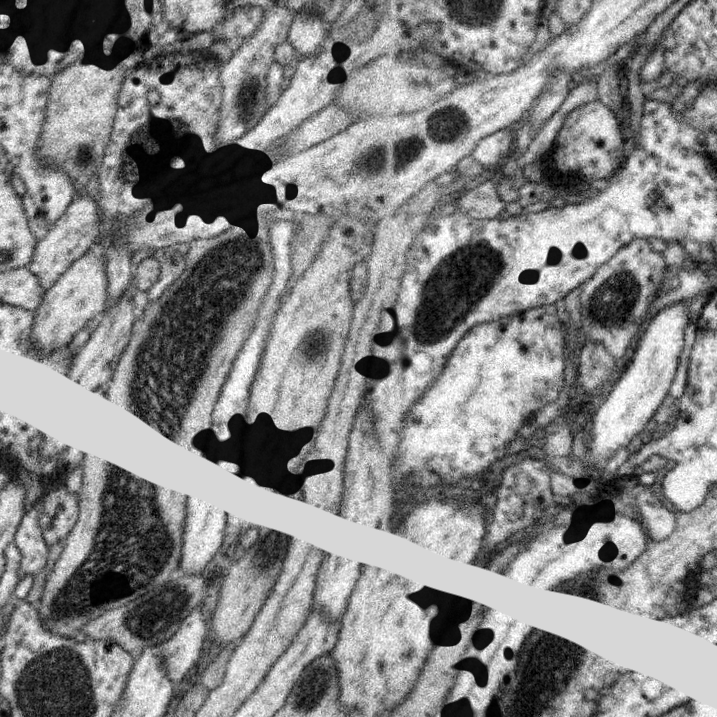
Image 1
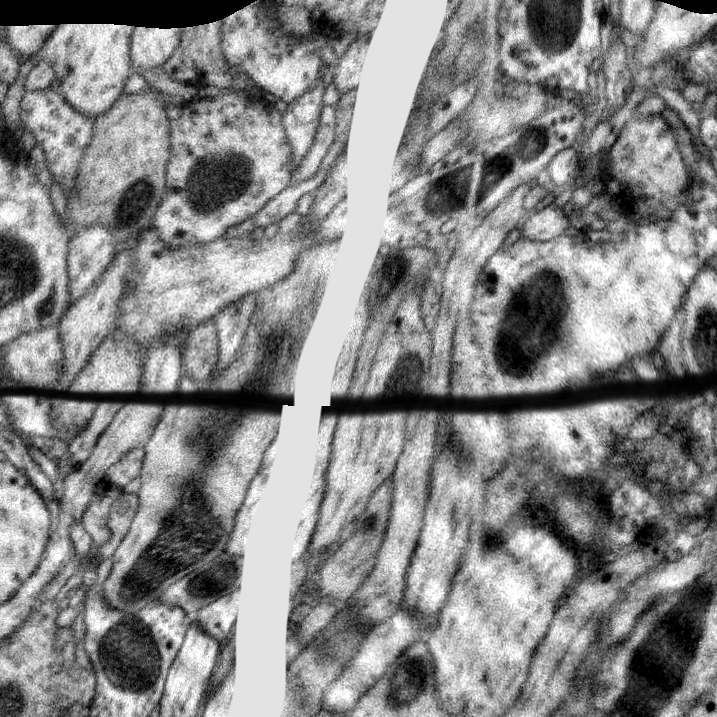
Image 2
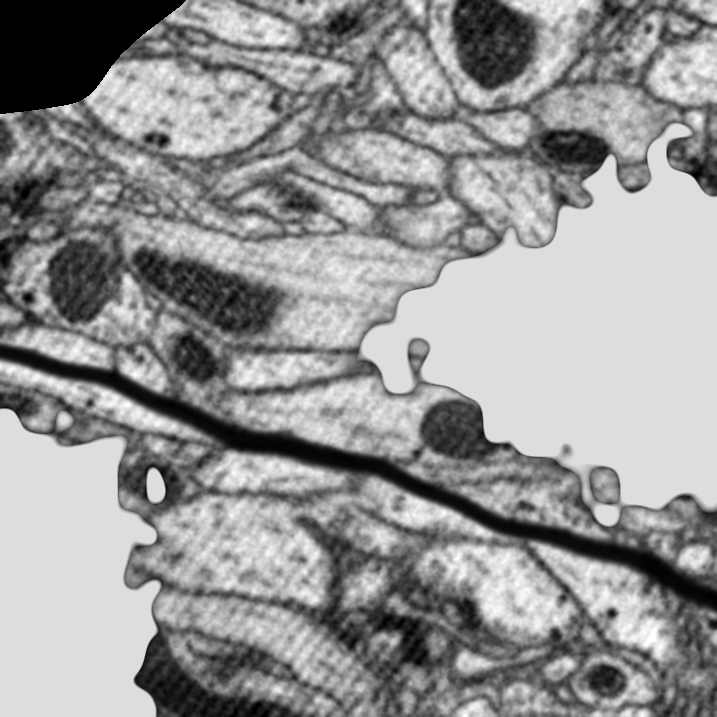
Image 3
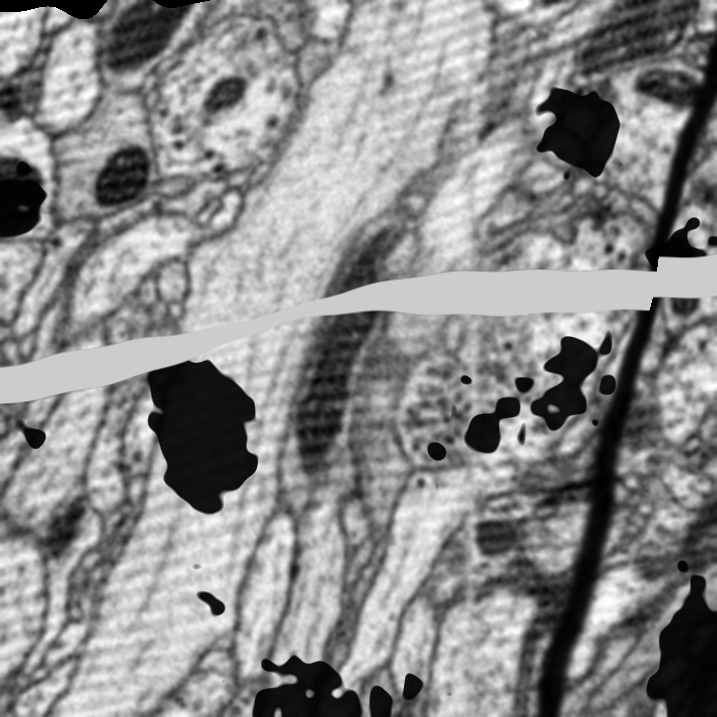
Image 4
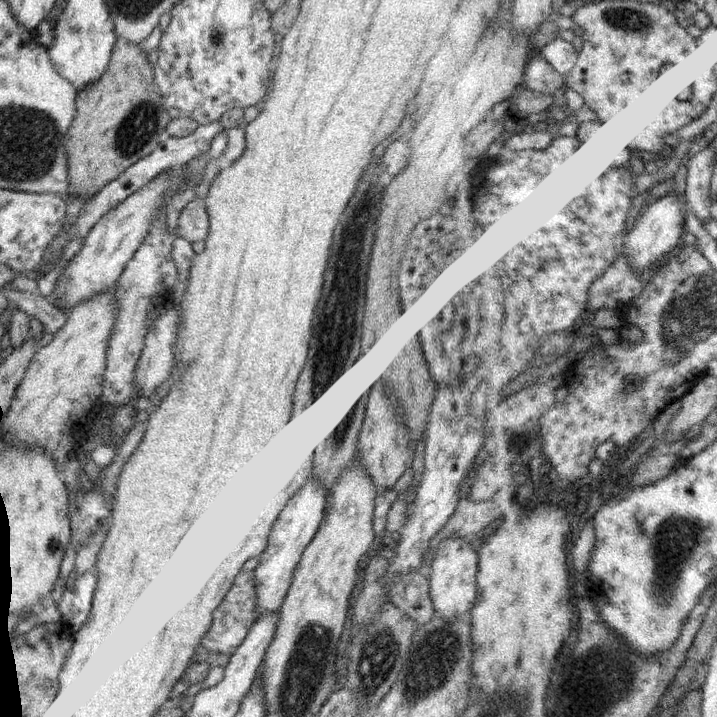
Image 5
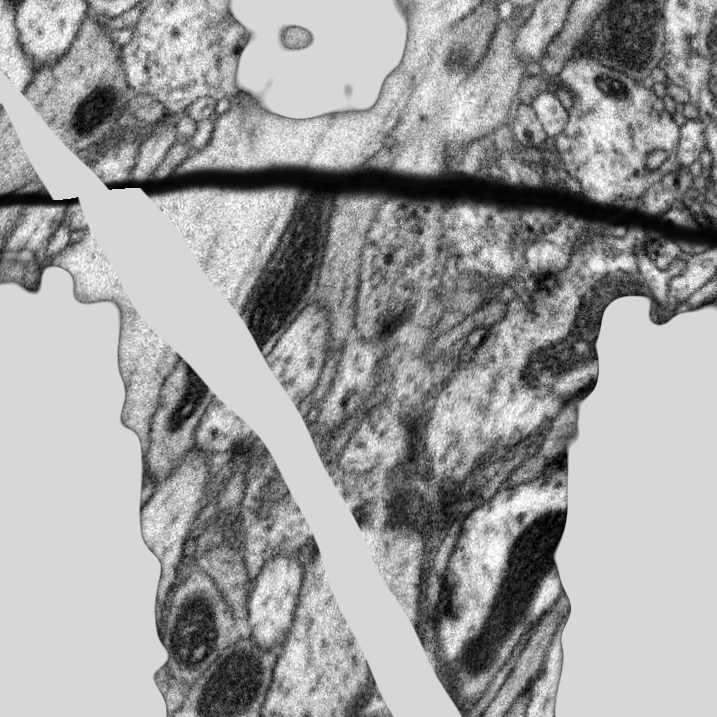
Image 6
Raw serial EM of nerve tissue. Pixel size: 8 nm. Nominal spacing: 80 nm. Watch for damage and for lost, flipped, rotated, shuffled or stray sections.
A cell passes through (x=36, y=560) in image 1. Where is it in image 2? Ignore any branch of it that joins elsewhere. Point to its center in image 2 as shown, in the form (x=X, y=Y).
(x=94, y=522)

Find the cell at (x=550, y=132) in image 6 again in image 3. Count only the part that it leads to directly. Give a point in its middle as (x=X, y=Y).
(x=694, y=559)

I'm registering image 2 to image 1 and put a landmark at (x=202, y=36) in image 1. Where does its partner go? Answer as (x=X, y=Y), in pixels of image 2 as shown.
(x=255, y=81)

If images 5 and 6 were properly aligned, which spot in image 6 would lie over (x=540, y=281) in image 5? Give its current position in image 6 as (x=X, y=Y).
(x=479, y=239)

